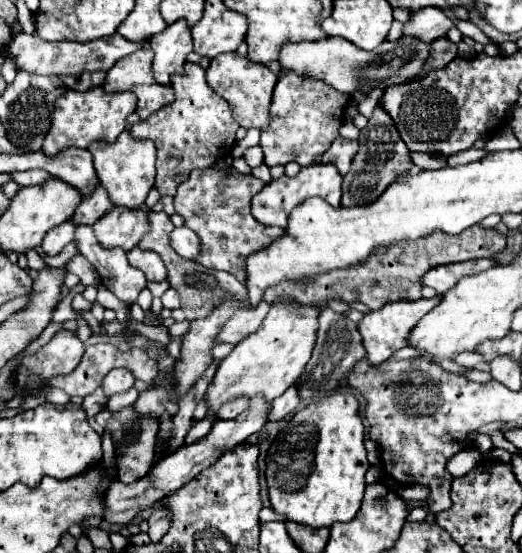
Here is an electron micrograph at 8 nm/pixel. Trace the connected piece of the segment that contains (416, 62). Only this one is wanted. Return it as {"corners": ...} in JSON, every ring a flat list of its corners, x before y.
{"corners":[[403,35,401,39,397,41,385,41,381,43,377,49,373,51,363,51,359,47,355,47,353,43,347,43,347,39,339,39,339,37,327,37,327,39,321,39,321,41,313,41,313,43,289,43,281,49,281,55,279,55,279,63,283,67,283,71,297,71,299,75,311,75,311,77,317,77,317,79,323,79,325,83,329,83,331,87,335,87,337,91,341,93,353,93,355,89,359,91,371,91,371,89,385,89,389,85,395,85,395,83,403,83,415,75,421,75,423,71,423,63,427,63,427,55,429,55,429,43,423,43,421,39,411,39,409,35]]}

